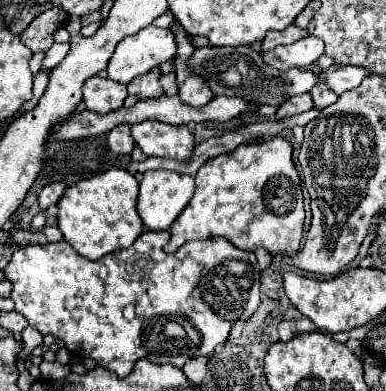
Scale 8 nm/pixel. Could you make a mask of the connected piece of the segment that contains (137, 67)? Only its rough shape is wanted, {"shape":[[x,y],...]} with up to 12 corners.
{"shape":[[147,26],[119,42],[107,78],[127,84],[175,56],[175,34]]}

